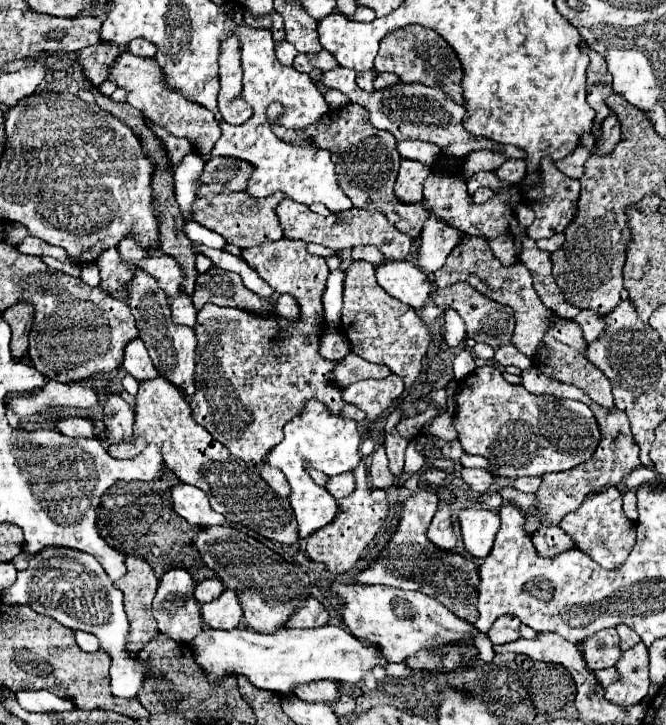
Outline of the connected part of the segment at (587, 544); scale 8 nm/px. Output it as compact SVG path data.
M620 491L610 493L610 515L566 515L560 527L578 543L580 551L590 555L598 565L606 569L620 567L636 543L636 523L622 513Z

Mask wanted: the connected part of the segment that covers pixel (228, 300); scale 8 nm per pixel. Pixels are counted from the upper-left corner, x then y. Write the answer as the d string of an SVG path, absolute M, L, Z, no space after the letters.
M210 267L206 273L198 275L192 303L198 311L206 303L214 303L222 307L240 307L240 309L244 307L256 315L260 315L264 309L264 305L258 299L254 299L254 295L246 291L246 287L242 287L238 275L216 267Z

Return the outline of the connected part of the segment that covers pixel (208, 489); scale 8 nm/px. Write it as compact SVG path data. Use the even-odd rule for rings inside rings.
M162 377L140 383L136 395L134 439L128 445L110 445L108 453L118 459L132 459L146 447L146 443L156 443L164 455L168 469L182 483L202 489L210 499L210 507L222 513L228 523L244 525L266 539L286 545L292 545L300 539L298 523L290 503L276 493L272 495L272 489L258 475L256 467L242 463L240 459L230 455L230 451L222 443L214 443L214 437L204 427L194 423L190 405L184 395L180 395L180 391Z

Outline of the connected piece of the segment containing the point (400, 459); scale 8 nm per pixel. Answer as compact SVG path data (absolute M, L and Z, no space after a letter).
M398 407L386 421L386 427L384 427L384 449L386 449L386 455L390 459L390 471L394 475L398 475L396 479L396 485L400 485L400 477L402 477L402 467L404 467L404 451L406 451L406 445L408 441L396 431L396 423L400 421L400 415L402 415L402 409Z

